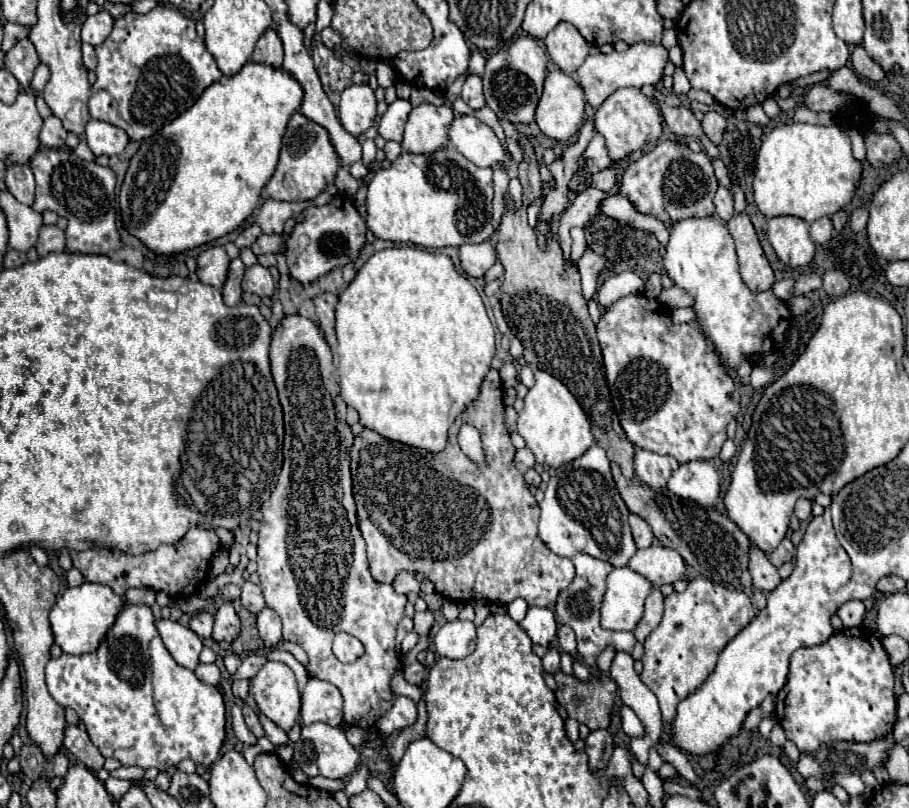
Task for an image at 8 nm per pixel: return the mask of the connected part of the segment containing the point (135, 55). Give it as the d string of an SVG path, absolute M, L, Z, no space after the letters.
M157 5L147 15L127 13L117 19L111 35L105 39L103 45L97 47L97 59L97 81L91 87L89 115L93 119L101 119L119 129L125 129L125 133L133 141L147 139L159 129L163 129L167 123L187 111L201 97L205 87L223 77L213 55L207 51L205 43L201 43L195 33L195 21L169 5Z

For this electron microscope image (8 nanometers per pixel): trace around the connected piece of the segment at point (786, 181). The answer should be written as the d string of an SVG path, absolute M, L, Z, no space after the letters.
M789 123L775 127L763 141L757 157L753 195L757 209L767 217L793 215L807 223L843 209L861 179L861 163L853 159L851 141L845 129L831 125Z

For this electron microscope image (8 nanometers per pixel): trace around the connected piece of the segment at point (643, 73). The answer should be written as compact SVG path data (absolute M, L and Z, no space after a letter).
M635 43L631 45L627 51L623 53L597 53L597 55L589 55L585 59L585 63L579 67L579 71L575 73L579 77L579 85L585 93L587 103L597 109L603 105L603 101L615 93L621 87L643 87L643 85L655 85L661 81L663 77L663 67L667 61L667 49L663 45L647 45L647 43Z

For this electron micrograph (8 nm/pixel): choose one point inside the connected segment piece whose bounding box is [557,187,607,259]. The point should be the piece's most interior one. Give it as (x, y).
(585, 205)

